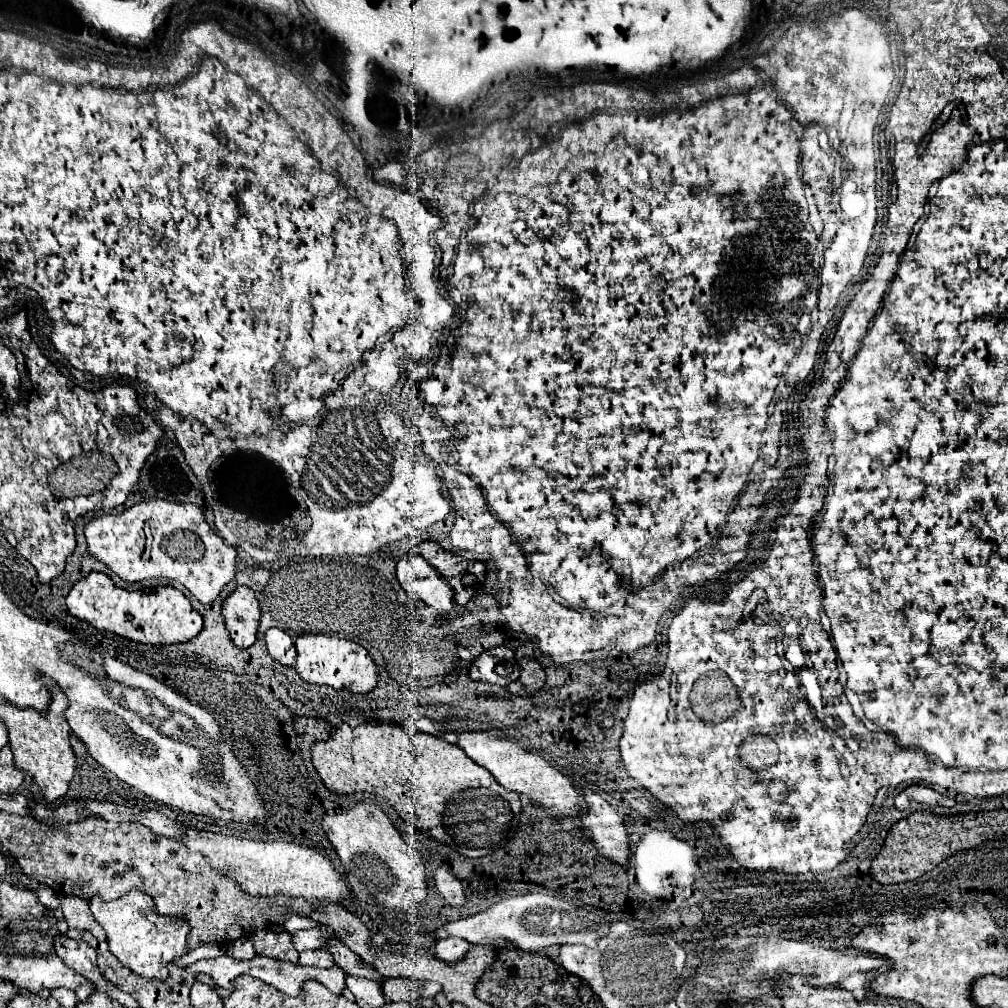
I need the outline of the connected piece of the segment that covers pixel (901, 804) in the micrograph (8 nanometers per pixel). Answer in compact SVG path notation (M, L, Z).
M910 785L908 789L904 789L904 793L900 793L896 797L896 807L904 811L904 809L910 809L912 805L918 805L918 807L952 807L954 799L940 795L928 787Z

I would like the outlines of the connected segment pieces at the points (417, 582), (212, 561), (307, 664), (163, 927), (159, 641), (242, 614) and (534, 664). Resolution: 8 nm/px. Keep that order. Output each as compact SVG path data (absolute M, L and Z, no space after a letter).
M402 557L396 565L396 579L410 599L418 599L436 611L450 611L454 605L448 583L422 557Z
M150 499L122 513L90 519L84 527L84 537L90 557L108 565L122 581L176 581L184 585L200 603L216 601L222 587L234 577L236 549L226 545L210 529L204 519L204 511L196 505L172 505L163 499Z
M300 635L294 641L296 647L296 673L312 685L328 685L334 689L346 689L352 693L368 693L378 683L378 667L362 645L348 639L330 635Z
M132 889L118 901L100 901L100 897L92 897L90 909L96 917L96 921L102 925L102 929L108 935L108 949L134 973L148 977L148 979L168 979L168 969L166 965L172 963L178 957L184 957L188 953L188 933L190 925L184 919L176 917L162 917L156 907L152 897L146 893Z
M92 571L80 579L68 593L66 605L70 613L82 621L88 621L96 629L116 633L120 637L150 643L150 645L176 645L194 639L202 631L202 617L192 609L190 601L176 587L158 587L150 593L128 591L112 583L104 573Z
M236 587L224 599L222 617L236 647L246 649L256 641L260 605L250 587Z
M536 659L528 661L528 665L520 665L522 673L516 679L516 685L512 685L512 695L534 695L544 687L544 669Z

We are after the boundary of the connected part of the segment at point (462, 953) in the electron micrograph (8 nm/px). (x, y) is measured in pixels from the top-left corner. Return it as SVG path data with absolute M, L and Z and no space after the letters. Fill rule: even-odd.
M444 939L444 941L436 941L434 949L436 949L436 957L440 961L446 961L446 963L456 963L456 961L462 961L468 953L468 941L464 939Z

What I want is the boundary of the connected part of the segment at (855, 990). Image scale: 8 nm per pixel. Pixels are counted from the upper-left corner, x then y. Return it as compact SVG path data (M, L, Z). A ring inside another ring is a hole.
M852 973L852 975L848 975L846 979L842 979L842 981L838 983L838 987L850 991L856 1001L864 1001L864 997L866 997L866 993L868 993L868 979L866 979L864 973Z

